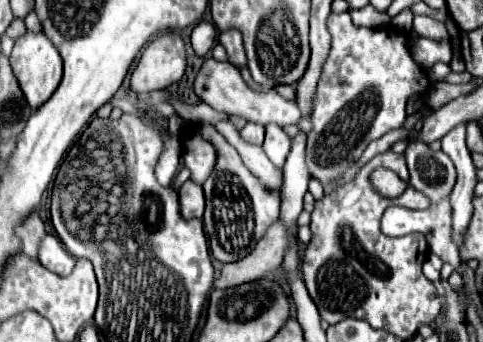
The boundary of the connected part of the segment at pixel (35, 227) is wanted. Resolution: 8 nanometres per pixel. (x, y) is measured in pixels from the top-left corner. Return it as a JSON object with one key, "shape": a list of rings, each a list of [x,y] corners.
{"shape":[[[30,212],[30,216],[26,216],[18,226],[16,226],[16,236],[22,242],[22,252],[26,252],[26,256],[36,258],[38,256],[38,242],[44,236],[44,222],[40,220],[38,212]]]}

